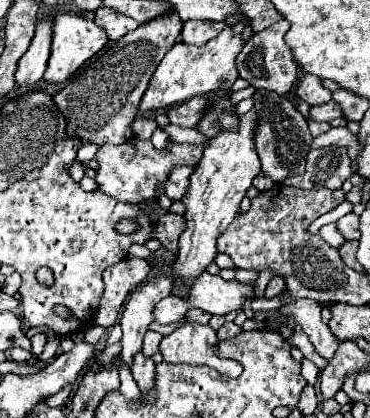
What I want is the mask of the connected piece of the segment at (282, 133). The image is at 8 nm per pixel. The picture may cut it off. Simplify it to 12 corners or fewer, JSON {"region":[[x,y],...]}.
{"region":[[256,91],[262,175],[302,175],[312,143],[288,97]]}

